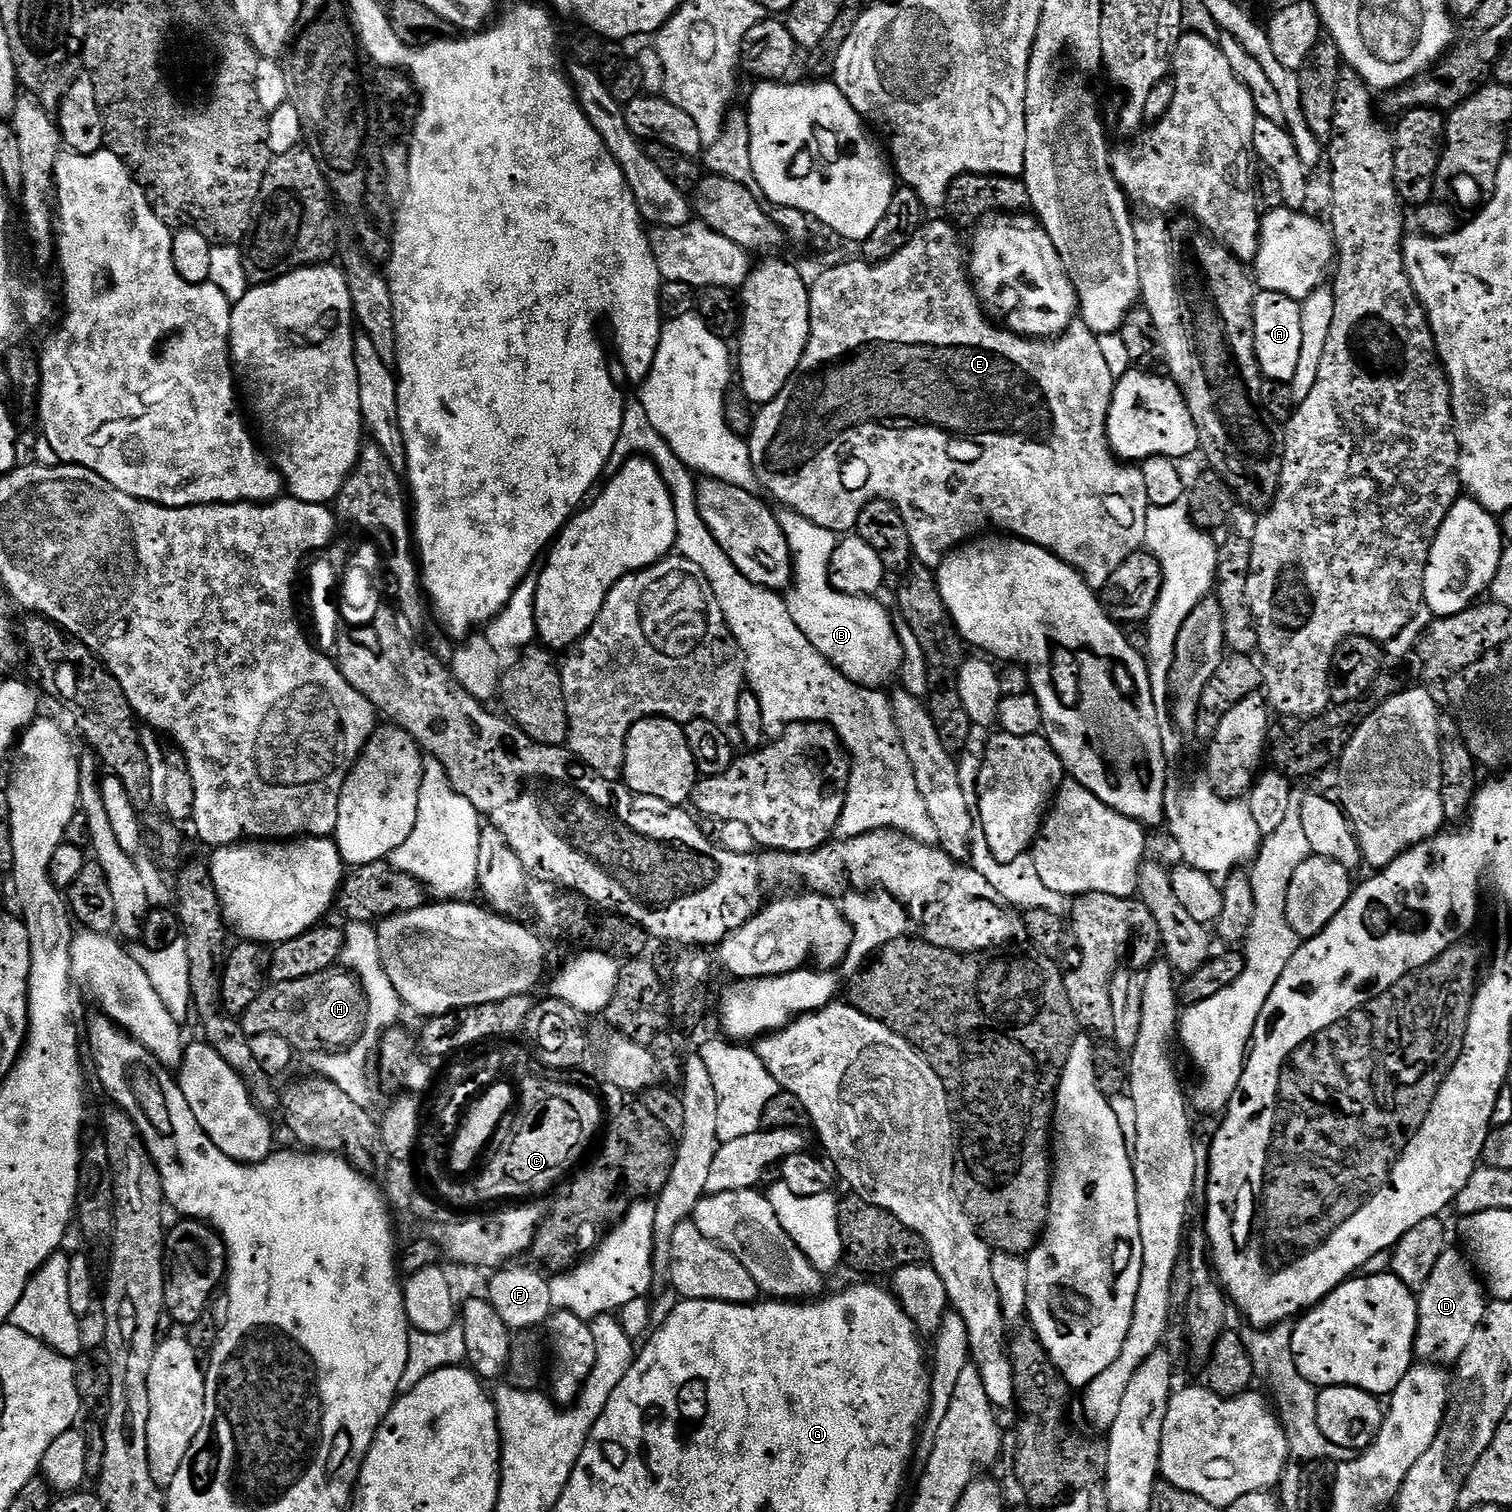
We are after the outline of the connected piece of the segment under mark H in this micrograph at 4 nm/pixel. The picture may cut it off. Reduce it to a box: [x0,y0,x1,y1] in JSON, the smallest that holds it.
[239,970,367,1053]

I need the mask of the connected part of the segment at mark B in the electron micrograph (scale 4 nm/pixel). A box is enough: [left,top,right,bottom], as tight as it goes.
[779,510,904,689]

